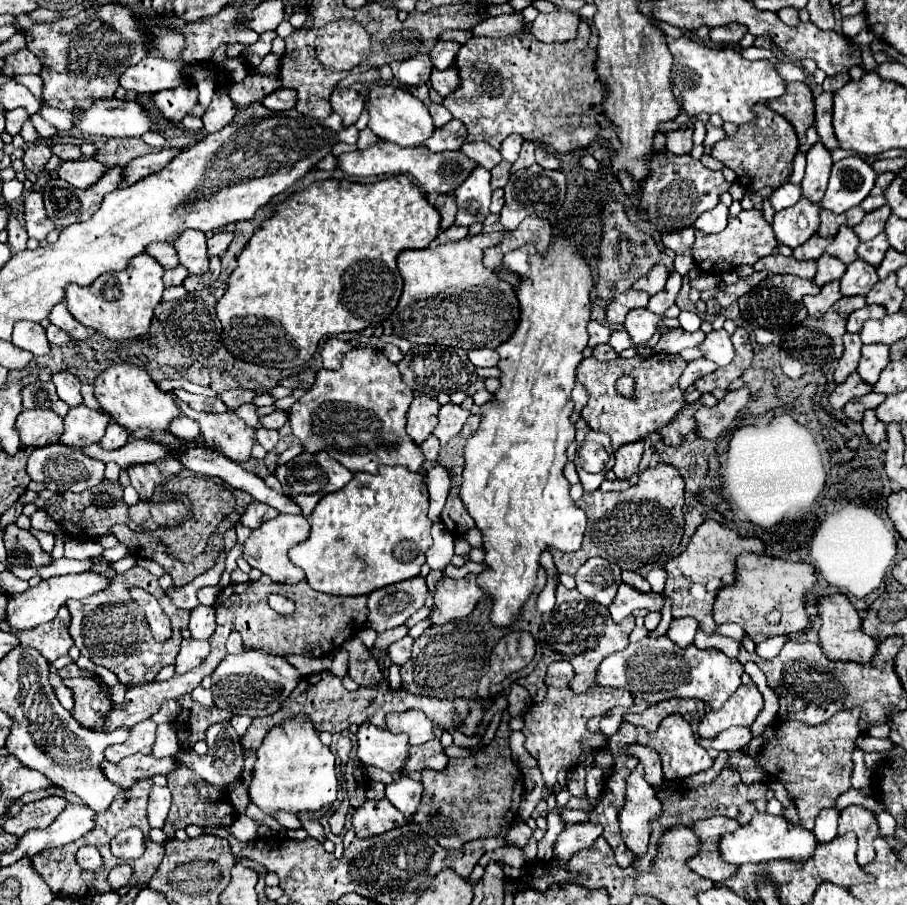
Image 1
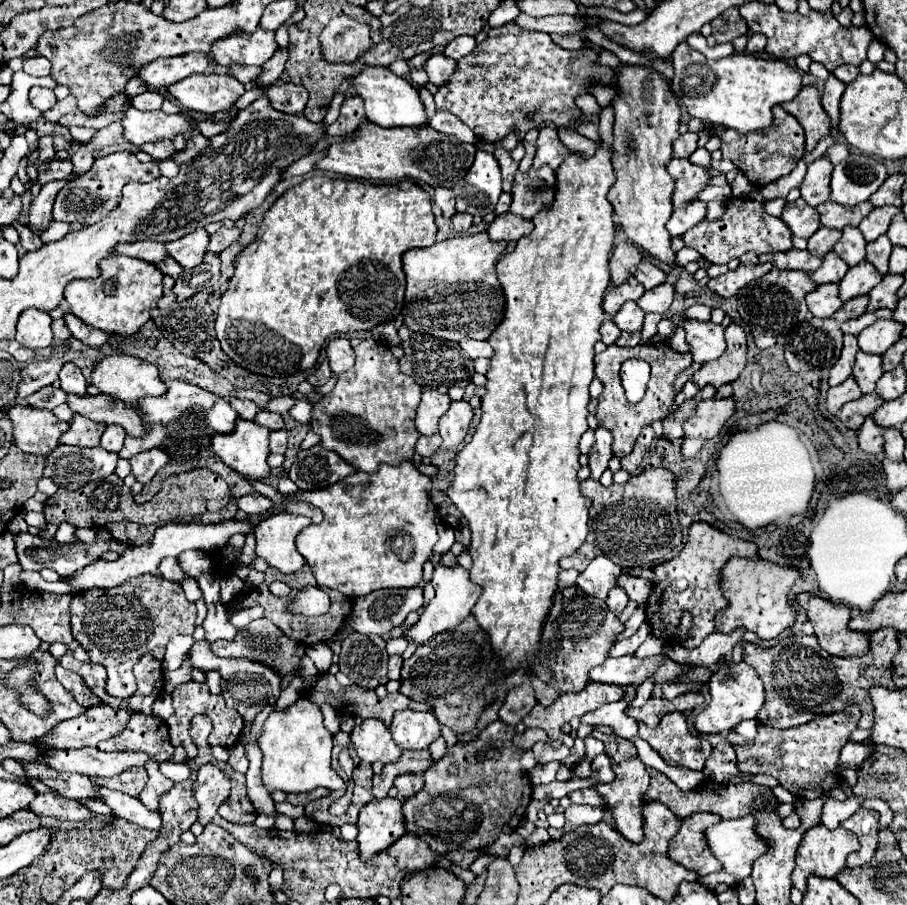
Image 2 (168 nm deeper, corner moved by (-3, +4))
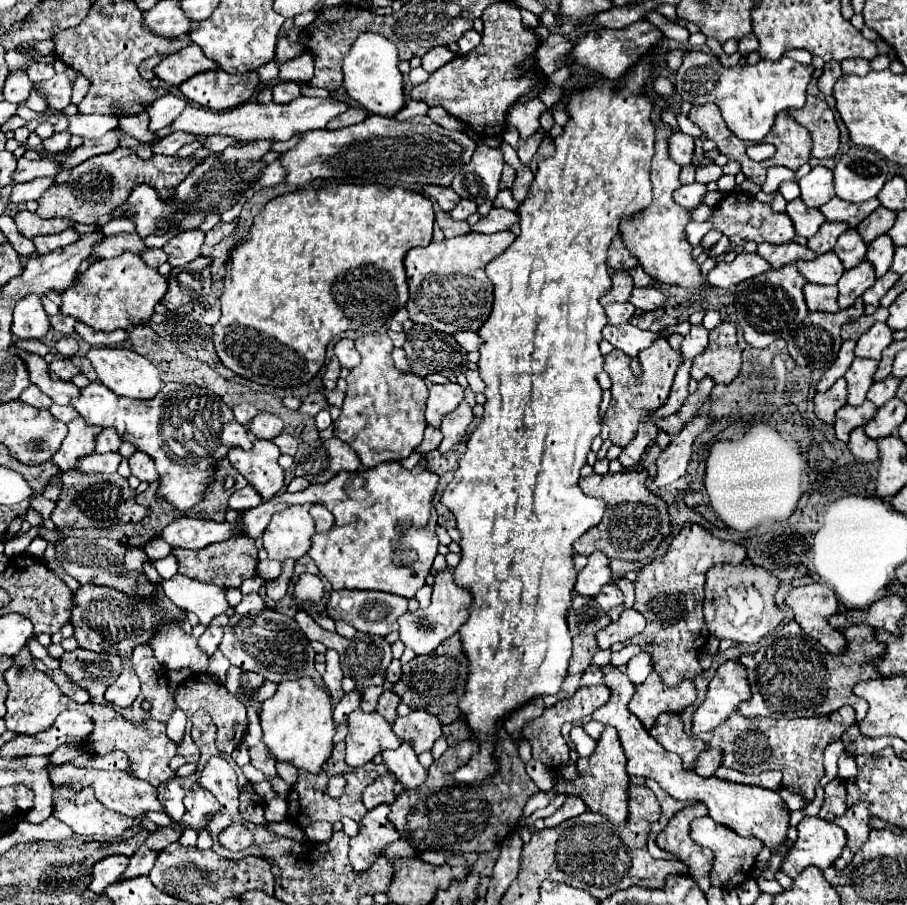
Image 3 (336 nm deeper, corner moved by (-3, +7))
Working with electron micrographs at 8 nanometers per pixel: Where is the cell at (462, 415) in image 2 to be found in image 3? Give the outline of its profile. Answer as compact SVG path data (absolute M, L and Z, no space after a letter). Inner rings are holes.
M461 401L459 407L455 411L451 411L451 413L447 413L443 417L443 421L441 421L443 441L439 445L439 451L441 453L451 451L453 445L457 445L465 437L465 431L471 425L471 421L473 421L473 411L467 405L467 401Z

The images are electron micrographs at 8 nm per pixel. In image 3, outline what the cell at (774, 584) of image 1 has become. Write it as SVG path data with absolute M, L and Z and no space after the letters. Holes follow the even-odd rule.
M751 563L715 565L707 571L703 613L709 633L719 639L733 639L735 643L757 643L773 631L785 617L775 603L779 579L767 569Z

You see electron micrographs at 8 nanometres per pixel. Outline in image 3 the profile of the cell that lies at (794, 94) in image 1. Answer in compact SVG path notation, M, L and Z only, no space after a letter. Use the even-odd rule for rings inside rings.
M807 95L807 103L803 105L803 109L791 109L789 115L809 129L813 137L813 149L811 149L813 157L817 159L835 157L839 149L839 129L833 111L823 99Z

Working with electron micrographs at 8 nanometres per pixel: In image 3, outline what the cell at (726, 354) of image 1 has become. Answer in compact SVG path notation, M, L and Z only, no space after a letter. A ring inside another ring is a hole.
M701 323L693 325L689 335L685 335L683 343L681 343L681 353L683 359L693 359L699 353L703 353L709 345L709 329L705 329Z

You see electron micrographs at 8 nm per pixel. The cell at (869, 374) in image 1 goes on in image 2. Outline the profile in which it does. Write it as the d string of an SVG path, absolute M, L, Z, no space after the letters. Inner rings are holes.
M859 350L857 360L855 360L855 368L853 368L853 378L857 380L861 392L871 394L881 376L883 376L881 356L871 356L871 354L865 354Z

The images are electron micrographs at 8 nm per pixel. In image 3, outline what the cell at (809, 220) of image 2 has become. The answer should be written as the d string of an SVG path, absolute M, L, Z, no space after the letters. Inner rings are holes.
M795 199L795 201L787 203L785 213L791 217L797 235L807 237L807 239L813 237L819 231L821 223L825 221L825 217L819 209L809 209L801 199Z

